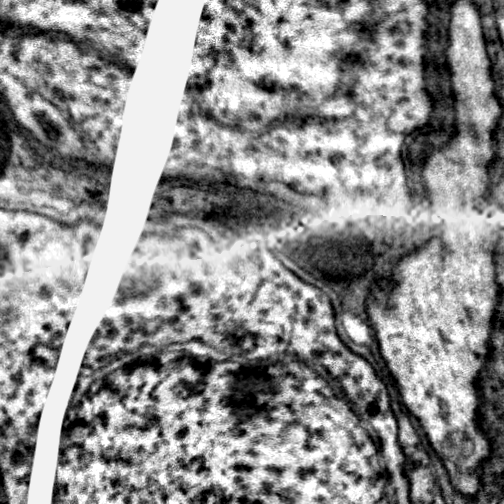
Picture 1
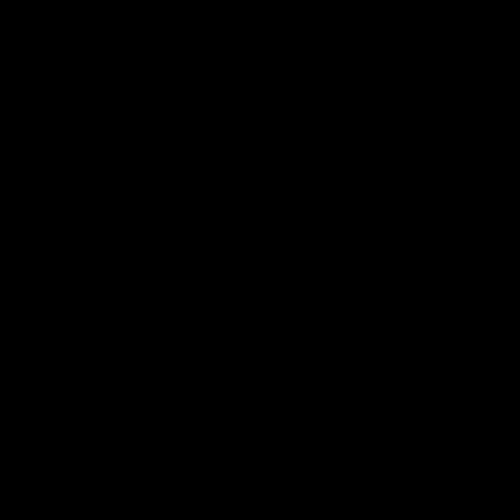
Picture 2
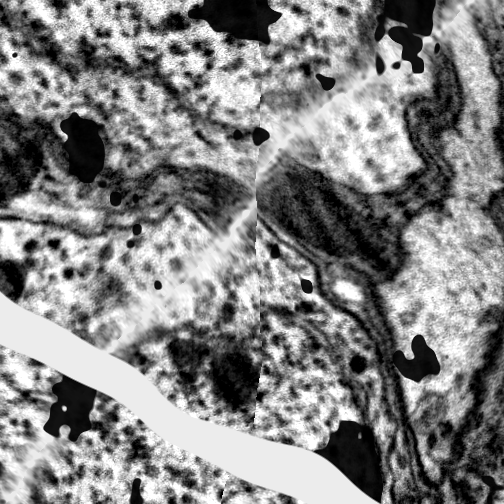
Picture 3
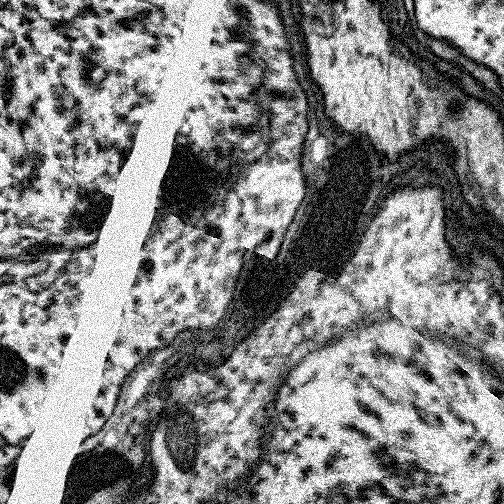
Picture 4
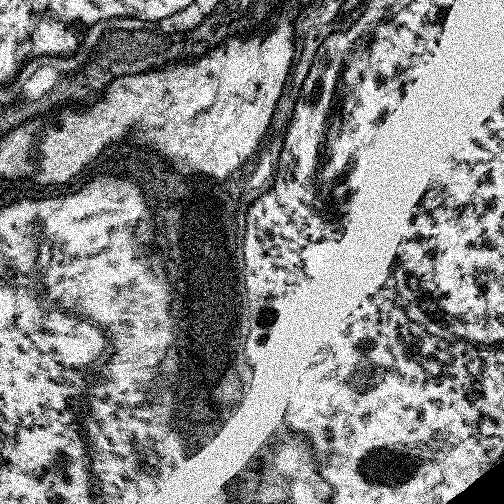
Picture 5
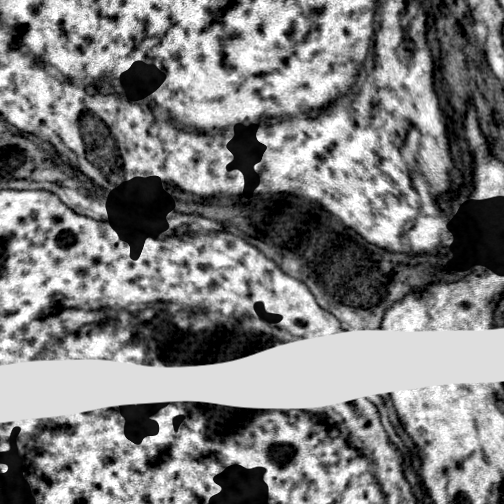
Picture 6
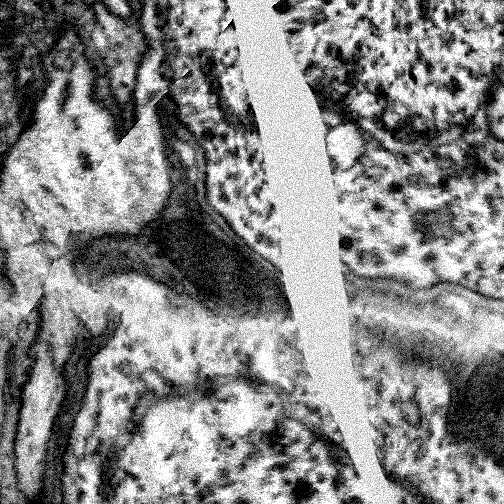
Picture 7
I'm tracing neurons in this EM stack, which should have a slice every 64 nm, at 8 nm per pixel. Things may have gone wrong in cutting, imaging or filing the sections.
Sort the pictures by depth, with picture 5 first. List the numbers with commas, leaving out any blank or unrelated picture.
5, 7, 1, 3, 4, 6

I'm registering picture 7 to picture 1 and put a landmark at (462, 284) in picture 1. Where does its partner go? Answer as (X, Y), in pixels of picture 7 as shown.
(18, 218)

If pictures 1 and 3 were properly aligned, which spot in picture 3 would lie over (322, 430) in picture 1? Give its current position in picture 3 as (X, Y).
(307, 382)

